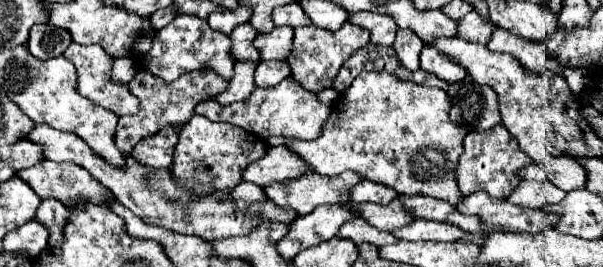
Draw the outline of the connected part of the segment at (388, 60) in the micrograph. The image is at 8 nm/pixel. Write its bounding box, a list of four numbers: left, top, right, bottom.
[332,44,460,96]

